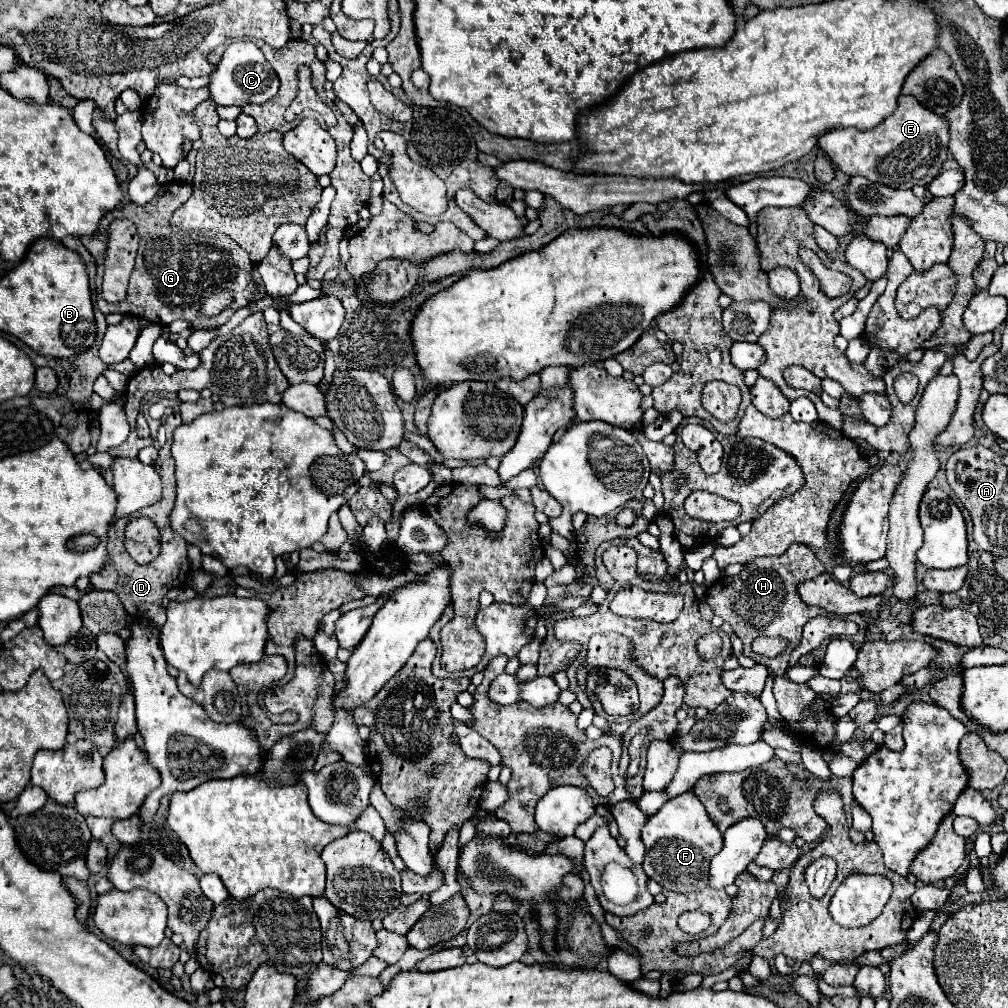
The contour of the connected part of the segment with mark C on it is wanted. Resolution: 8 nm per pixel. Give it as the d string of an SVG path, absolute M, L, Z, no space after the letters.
M236 40L228 46L222 62L216 66L216 72L210 76L210 94L218 106L240 106L246 104L264 104L278 94L278 76L274 68L266 62L264 54L252 44Z

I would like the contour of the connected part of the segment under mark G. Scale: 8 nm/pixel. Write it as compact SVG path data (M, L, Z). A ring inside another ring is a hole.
M170 182L164 184L160 188L160 194L148 204L138 206L134 202L128 202L104 216L102 222L106 222L106 226L116 218L128 218L130 222L134 222L140 234L140 248L126 300L118 304L108 304L102 296L98 296L98 308L102 314L124 312L136 318L144 318L148 322L160 322L162 326L168 326L178 318L184 318L194 324L194 330L204 330L226 324L226 320L238 308L246 306L252 300L256 284L250 270L250 258L234 240L218 232L186 232L170 226L172 206L182 206L190 196L190 184ZM220 292L230 292L232 304L224 308L218 316L200 316L202 302Z

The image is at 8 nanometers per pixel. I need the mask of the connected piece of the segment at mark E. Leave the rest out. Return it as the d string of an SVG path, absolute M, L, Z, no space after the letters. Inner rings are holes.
M900 96L896 112L878 128L860 132L854 128L830 130L820 136L820 148L848 176L864 176L890 188L928 186L940 174L948 154L948 120L924 108L912 96Z

